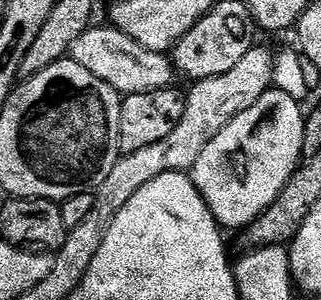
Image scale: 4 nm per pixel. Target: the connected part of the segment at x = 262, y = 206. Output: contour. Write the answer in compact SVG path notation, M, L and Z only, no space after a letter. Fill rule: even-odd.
M271 87L248 111L236 115L200 151L192 180L223 230L241 231L264 215L298 170L304 154L304 109L292 95Z

